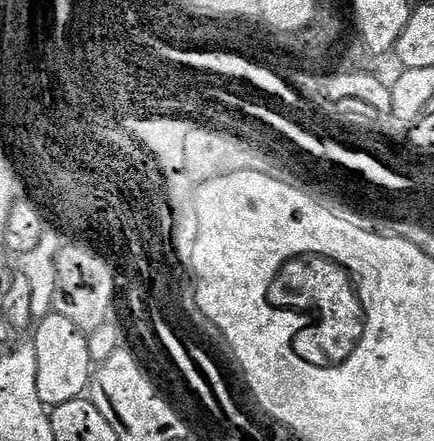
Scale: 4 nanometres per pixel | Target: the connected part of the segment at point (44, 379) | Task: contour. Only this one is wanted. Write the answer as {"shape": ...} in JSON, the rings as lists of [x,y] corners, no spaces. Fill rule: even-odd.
{"shape":[[[54,311],[40,318],[33,342],[37,357],[37,393],[43,405],[55,408],[73,398],[83,397],[93,377],[88,336],[64,315]]]}

